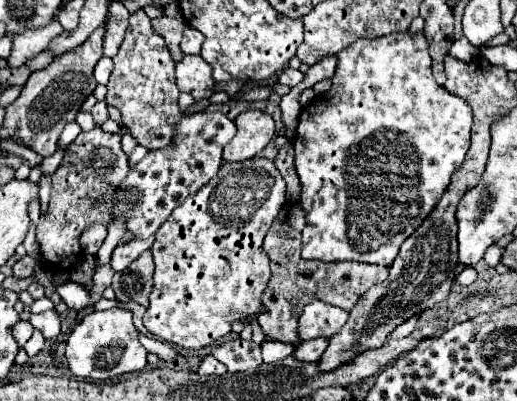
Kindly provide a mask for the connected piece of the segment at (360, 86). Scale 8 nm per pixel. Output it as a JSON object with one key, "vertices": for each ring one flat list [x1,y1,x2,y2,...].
{"vertices":[[409,30,381,36,381,38,361,38,355,44,351,44,347,50,341,50,337,54,337,66,332,78,332,86,327,94,321,94,313,98,309,106,301,110,299,126,293,138,295,148,295,170,301,180,301,200,299,206,305,210,305,228,303,228,303,244,301,244,301,258,303,260,323,260,323,262,341,262,341,260,357,260,367,264,389,266,395,256,399,254,401,244,407,236,413,234,413,230,427,218,427,214,435,208,439,196,449,186,451,174,459,168,459,164,465,160,465,154,469,150,469,138,471,138,471,124,473,114,465,100,461,100,455,94,449,94,445,88,441,88,433,74,431,74,431,56,427,50,427,38,423,32,411,34]]}

